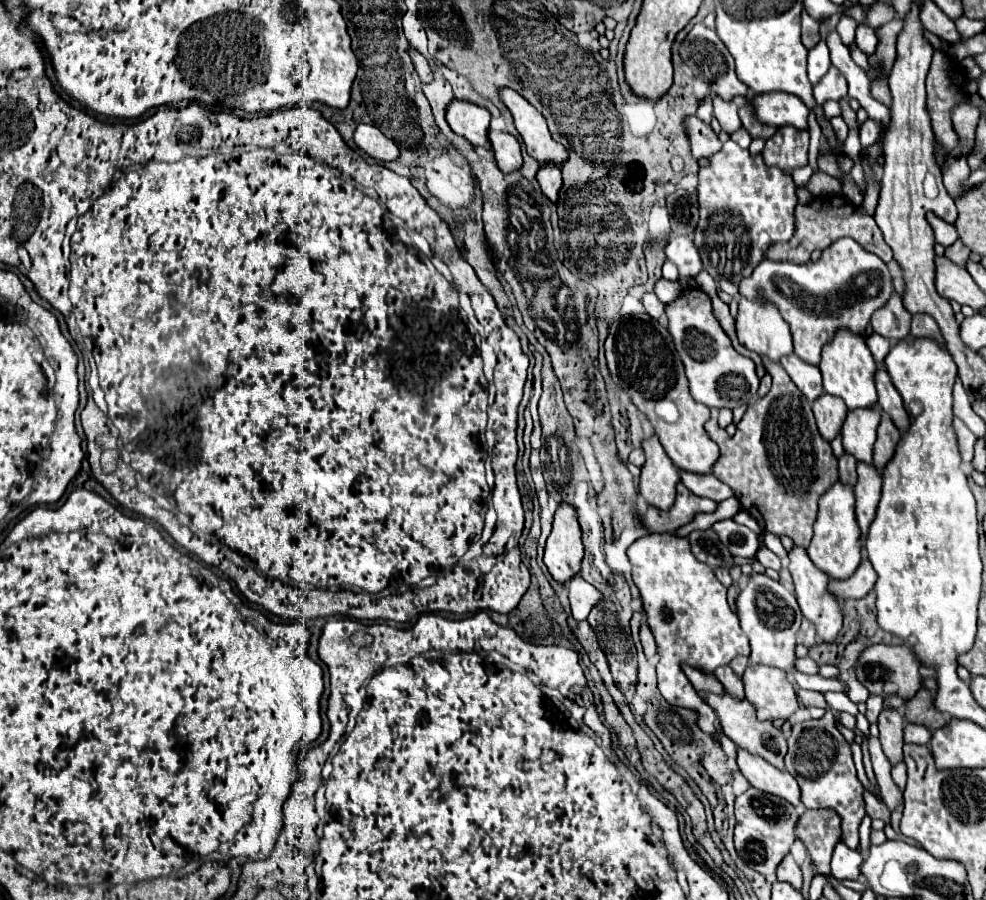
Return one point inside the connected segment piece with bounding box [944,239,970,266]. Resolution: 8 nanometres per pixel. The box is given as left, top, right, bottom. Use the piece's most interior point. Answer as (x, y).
(959, 253)

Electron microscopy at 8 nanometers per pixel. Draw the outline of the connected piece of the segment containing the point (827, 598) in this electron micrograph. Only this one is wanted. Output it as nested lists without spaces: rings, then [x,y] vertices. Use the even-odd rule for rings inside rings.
[[[793,546],[789,550],[789,572],[791,572],[793,582],[795,582],[795,596],[797,596],[797,602],[799,602],[803,616],[815,624],[817,636],[823,642],[833,642],[841,630],[843,616],[841,616],[841,606],[839,606],[837,598],[831,596],[827,590],[827,582],[829,582],[827,574],[823,574],[823,570],[819,570],[811,562],[811,558],[807,558],[805,548],[801,548],[801,546]]]

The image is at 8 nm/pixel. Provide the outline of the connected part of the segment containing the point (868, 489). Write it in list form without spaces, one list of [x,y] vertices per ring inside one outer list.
[[[857,462],[857,484],[855,484],[855,498],[857,498],[857,520],[863,532],[863,538],[875,518],[877,504],[881,500],[881,472],[875,464]]]

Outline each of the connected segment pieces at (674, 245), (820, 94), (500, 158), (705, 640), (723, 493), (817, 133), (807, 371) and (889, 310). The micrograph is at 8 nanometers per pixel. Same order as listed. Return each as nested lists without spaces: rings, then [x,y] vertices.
[[[675,236],[665,246],[665,254],[667,254],[667,260],[671,260],[679,268],[681,276],[693,278],[703,270],[701,258],[699,258],[699,250],[693,244],[693,240],[687,238],[687,236]]]
[[[833,65],[830,66],[829,72],[813,86],[813,96],[819,104],[827,100],[841,100],[847,96],[847,80],[845,76]]]
[[[489,130],[487,136],[489,136],[499,170],[501,172],[519,170],[523,164],[523,158],[521,158],[521,146],[517,138],[511,136],[509,132],[495,132],[495,130]]]
[[[647,534],[627,548],[627,556],[633,564],[633,582],[641,592],[647,622],[659,648],[659,690],[671,706],[697,710],[699,727],[703,732],[713,734],[717,731],[715,712],[691,686],[681,670],[681,662],[687,662],[697,670],[715,672],[717,666],[729,664],[735,656],[751,654],[739,618],[727,604],[727,588],[717,580],[711,566],[699,562],[691,554],[687,538],[677,534]]]
[[[681,472],[681,482],[699,498],[709,498],[713,502],[723,502],[727,498],[733,496],[733,490],[719,482],[713,474],[707,474],[707,476],[697,476],[697,474],[691,474],[691,472]]]
[[[811,114],[811,130],[809,130],[810,134],[810,145],[809,145],[809,153],[808,153],[808,164],[813,167],[814,173],[819,172],[819,167],[817,164],[818,158],[818,150],[819,150],[819,138],[821,138],[821,128],[819,128],[819,124],[817,124],[817,120],[815,120],[815,116]]]
[[[789,354],[787,358],[781,358],[781,366],[791,376],[793,384],[813,402],[823,394],[823,384],[819,382],[819,368],[813,364],[803,362],[797,354]]]
[[[893,294],[887,300],[887,306],[875,310],[875,314],[871,316],[873,330],[889,338],[891,342],[899,342],[901,338],[909,336],[909,322],[911,322],[911,314],[903,306],[899,294]]]

